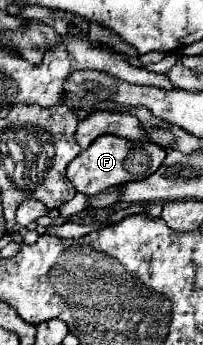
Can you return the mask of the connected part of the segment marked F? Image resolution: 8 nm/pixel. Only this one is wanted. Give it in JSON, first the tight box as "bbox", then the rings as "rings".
{"bbox":[67,136,167,194],"rings":[[[99,136],[97,140],[93,140],[93,144],[83,150],[79,156],[75,156],[69,162],[67,168],[67,176],[73,182],[73,186],[77,188],[77,192],[83,194],[99,194],[103,190],[107,190],[109,186],[117,186],[123,182],[131,182],[131,180],[143,180],[149,178],[165,160],[167,152],[153,142],[143,142],[143,140],[125,140],[125,138],[117,138],[117,136]]]}

